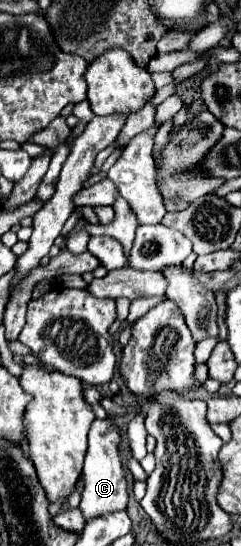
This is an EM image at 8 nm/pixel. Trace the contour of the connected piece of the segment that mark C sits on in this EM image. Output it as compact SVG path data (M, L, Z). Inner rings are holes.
M110 418L94 420L88 434L88 454L84 462L84 490L80 502L80 510L84 512L86 520L128 506L126 468L120 458L118 446L120 446L120 428Z

